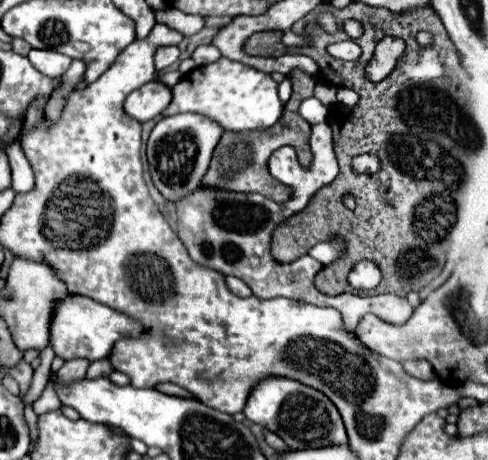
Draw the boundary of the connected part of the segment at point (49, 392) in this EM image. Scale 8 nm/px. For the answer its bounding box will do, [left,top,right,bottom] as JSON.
[32,385,62,415]

